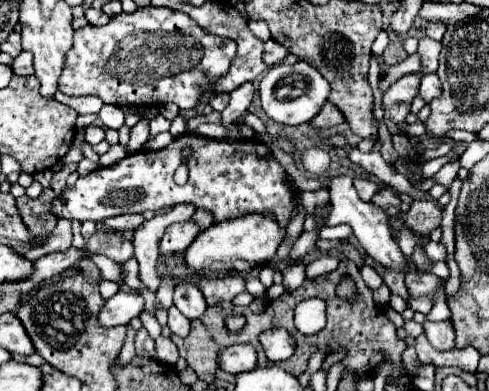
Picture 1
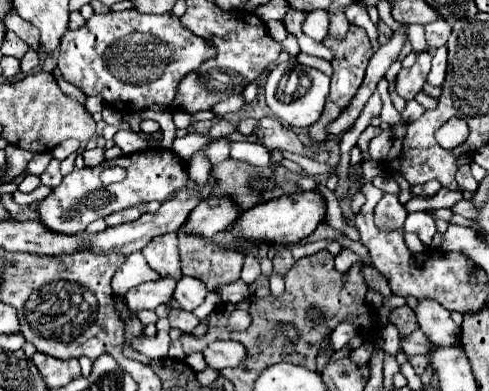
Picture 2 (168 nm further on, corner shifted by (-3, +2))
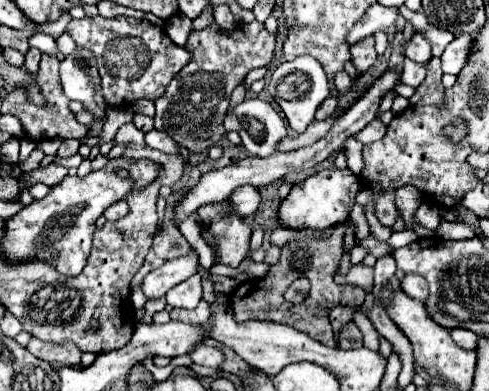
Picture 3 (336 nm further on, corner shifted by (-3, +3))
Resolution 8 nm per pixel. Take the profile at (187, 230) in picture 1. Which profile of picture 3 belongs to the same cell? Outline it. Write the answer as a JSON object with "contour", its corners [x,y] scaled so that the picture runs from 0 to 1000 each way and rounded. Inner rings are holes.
{"contour":[[[493,476],[493,481],[476,486],[476,496],[468,501],[464,542],[505,558],[526,537],[530,517],[534,517],[534,506],[530,506],[530,491],[521,476]]]}

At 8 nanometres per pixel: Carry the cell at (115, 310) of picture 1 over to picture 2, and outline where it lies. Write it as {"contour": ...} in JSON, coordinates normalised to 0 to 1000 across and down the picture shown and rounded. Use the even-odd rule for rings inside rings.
{"contour":[[[325,708],[321,719],[288,724],[256,754],[260,785],[268,795],[292,795],[292,790],[317,790],[321,780],[346,775],[358,724],[362,719],[354,708]]]}

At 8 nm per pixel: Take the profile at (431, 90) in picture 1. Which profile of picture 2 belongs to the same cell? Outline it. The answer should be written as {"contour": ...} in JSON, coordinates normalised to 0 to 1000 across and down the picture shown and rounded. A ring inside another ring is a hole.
{"contour":[[[906,115],[890,130],[885,171],[881,171],[873,212],[877,217],[902,217],[910,207],[910,192],[914,192],[914,115]]]}

